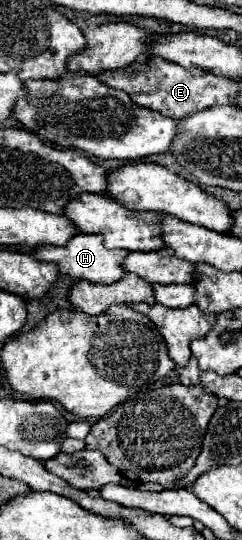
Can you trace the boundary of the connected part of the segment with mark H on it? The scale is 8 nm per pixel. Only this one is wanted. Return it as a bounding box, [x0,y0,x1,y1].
[36,233,128,285]

